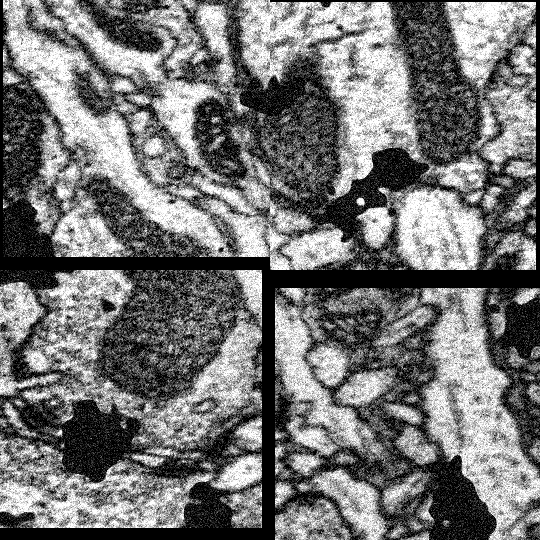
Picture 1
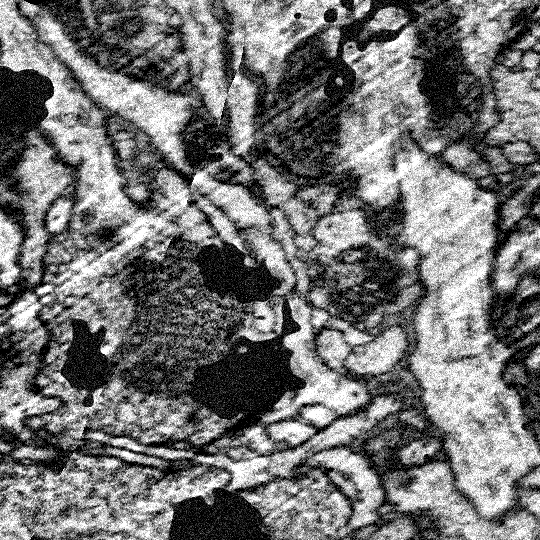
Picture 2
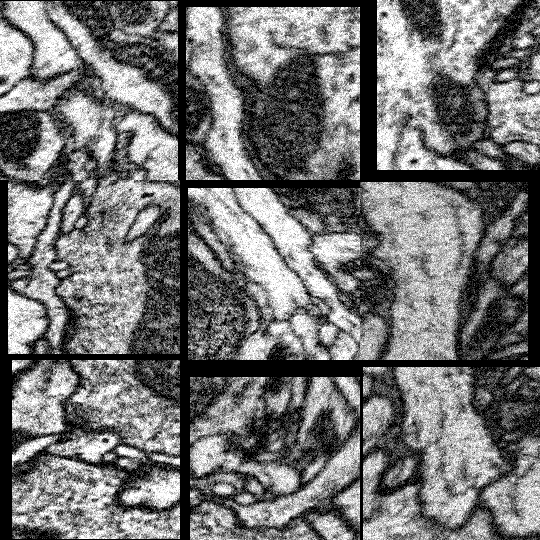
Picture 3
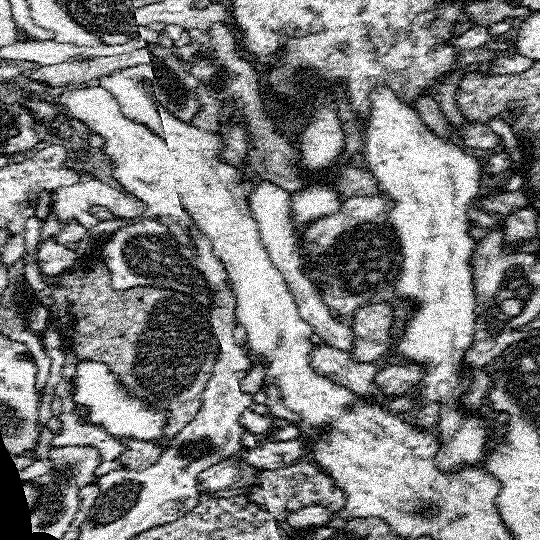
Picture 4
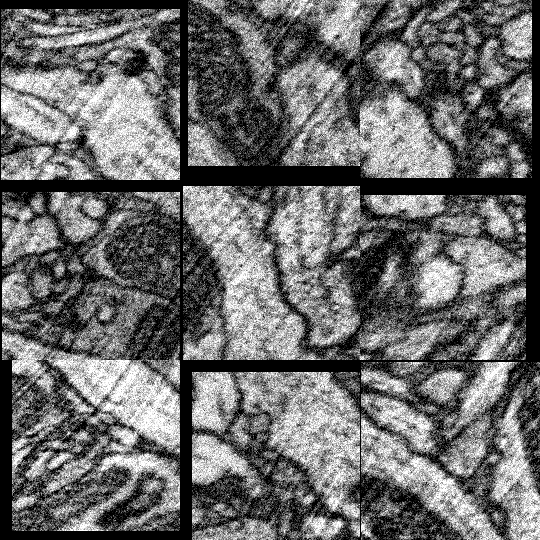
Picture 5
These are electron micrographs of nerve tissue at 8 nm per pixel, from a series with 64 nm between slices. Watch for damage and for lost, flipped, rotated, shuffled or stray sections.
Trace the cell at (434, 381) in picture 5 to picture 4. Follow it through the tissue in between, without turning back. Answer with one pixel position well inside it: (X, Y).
(395, 381)

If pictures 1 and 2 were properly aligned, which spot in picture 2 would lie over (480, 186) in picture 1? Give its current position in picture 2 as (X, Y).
(489, 173)

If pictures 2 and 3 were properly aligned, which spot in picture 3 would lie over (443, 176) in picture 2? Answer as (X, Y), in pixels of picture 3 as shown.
(422, 198)

